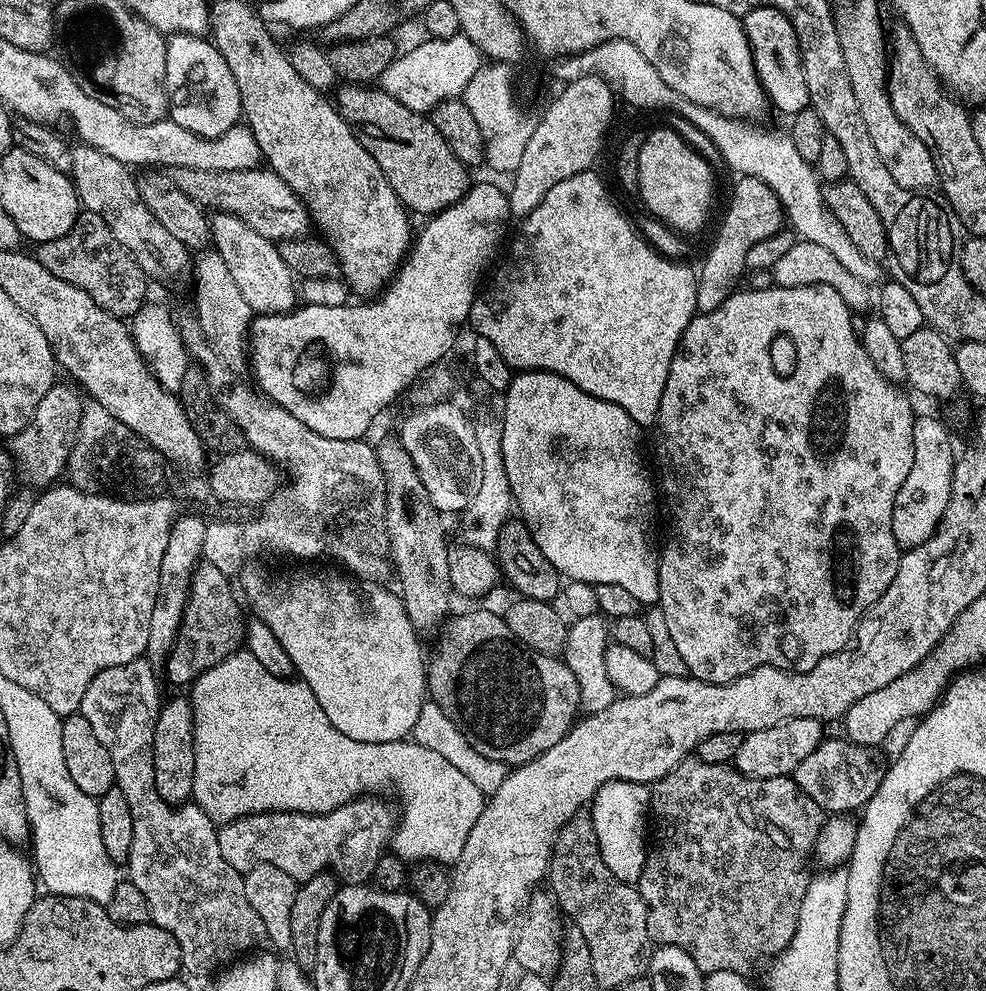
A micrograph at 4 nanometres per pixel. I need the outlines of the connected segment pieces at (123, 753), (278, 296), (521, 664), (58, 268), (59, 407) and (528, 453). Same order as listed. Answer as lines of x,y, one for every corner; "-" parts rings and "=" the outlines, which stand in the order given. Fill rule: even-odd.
141,658
134,662
126,662
122,666
110,666
98,674
94,674
90,686
86,686
86,694
82,694
79,715
84,716
86,722
90,722
90,726
94,730
95,736
101,740
102,746
106,746
106,750
110,750
110,762
114,762
116,787
122,790
122,794
126,794
126,802
130,805
130,814
134,817
134,842
126,861
126,869
128,868
126,876
127,879
134,882
134,886
138,886
138,890
142,890
142,895
145,896
146,902
150,906
151,923
157,924
159,928
166,930
176,939
182,950
180,962
185,969
189,968
192,972
208,972
211,968
220,970
231,965
237,958
259,949
267,941
268,935
266,934
266,926
262,926
262,918
258,918
254,906
250,906
250,901
246,898
246,886
242,873
234,870
234,866
230,866
230,862
226,862
226,858
222,858
222,849
218,846
218,825
216,821
211,820
194,802
185,802
179,806
167,804
162,798
162,794
158,794
158,790
154,786
154,726
162,703
160,688
156,685
155,671
157,672
157,669
151,660
=
217,211
215,215
210,220
210,240
214,251
220,255
222,262
226,262
238,290
253,313
264,315
291,311
298,302
298,286
294,274
282,261
277,243
264,238
234,214
=
464,612
461,616
454,616
439,629
435,637
436,649
430,652
426,664
427,695
452,719
458,730
462,730
466,742
470,742
478,754
486,754
486,758
519,766
550,750
550,746
554,746
554,742
563,738
576,723
582,708
578,682
572,671
564,665
563,659
544,656
514,638
503,615
=
81,211
74,226
70,226
62,238
35,245
34,255
46,270
50,270
50,274
62,278
62,282
70,282
86,290
86,294
90,294
90,298
94,298
102,310
115,316
131,318
149,299
149,277
145,276
142,266
138,266
126,246
114,238
110,226
106,226
96,212
=
57,382
50,390
46,390
30,422
26,422
26,426
22,426
22,430
10,437
6,444
19,479
21,476
26,483
33,484
36,490
55,485
56,478
65,473
68,459
74,450
74,442
80,433
85,401
80,400
81,393
71,383
68,384
=
517,371
512,377
508,391
503,393
503,397
502,462
506,470
506,478
510,478
515,511
530,530
530,534
534,534
534,542
538,542
538,550
542,550
542,554
546,554
546,558
550,558
552,565
560,571
561,577
569,581
593,586
602,582
611,582
613,586
623,586
641,606
659,605
658,566
660,562
657,545
652,545
652,519
656,516
658,488
654,483
653,473
651,476
647,466
640,461
641,425
636,424
634,418
630,418
626,410
622,410
622,406
614,406
614,402
594,398
586,394
586,390
574,386
574,382
570,382
565,376
559,376
553,372

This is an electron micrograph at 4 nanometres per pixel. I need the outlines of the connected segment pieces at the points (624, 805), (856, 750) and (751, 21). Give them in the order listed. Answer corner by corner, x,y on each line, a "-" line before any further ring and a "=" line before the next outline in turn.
611,780
603,784
596,792
596,797
593,798
590,805
592,821
594,822
594,834
598,834
598,846
600,847
602,858
606,862
606,866
610,866
610,874
614,874
614,878
618,878
622,882
626,882
630,885
635,885
637,881
639,881
644,866
644,859
646,857
646,844
644,846
644,820
646,824
646,813
649,811
649,808
650,800
646,795
645,785
639,784
638,782
626,782
625,780
=
824,738
812,754
799,763
794,773
796,785
806,793
825,814
852,814
863,809
876,796
878,786
886,771
885,761
880,761
871,748
863,748
847,738
=
774,8
752,9
742,19
756,73
764,85
764,95
774,108
776,106
778,111
785,112
785,117
797,116
802,109
809,107
810,90
806,90
806,70
802,66
796,28
785,13

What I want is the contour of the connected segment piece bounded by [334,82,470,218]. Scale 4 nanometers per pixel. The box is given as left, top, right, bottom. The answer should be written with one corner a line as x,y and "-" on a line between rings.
344,82
335,92
334,103
341,118
352,128
352,133
372,155
374,162
382,166
386,182
394,186
394,194
398,194
405,208
431,218
468,193
469,169
456,157
454,150
446,146
446,138
438,134
425,113
412,112
410,106
402,106
398,98
379,86

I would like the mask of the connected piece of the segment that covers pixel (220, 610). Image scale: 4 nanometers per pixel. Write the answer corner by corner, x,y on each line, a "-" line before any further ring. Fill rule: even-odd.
203,562
197,564
180,629
176,631
174,646
168,651
166,669
168,668
170,683
191,685
207,668
213,668
226,657
241,651
246,631
246,615
244,616
236,601
232,583
226,574
222,574
222,570
218,570
218,566

